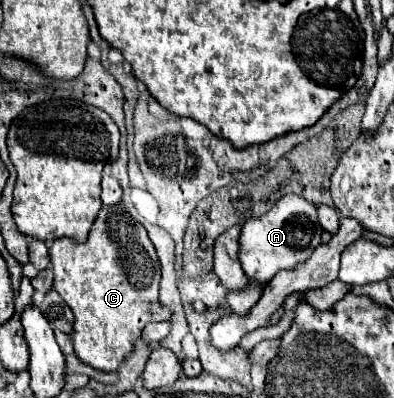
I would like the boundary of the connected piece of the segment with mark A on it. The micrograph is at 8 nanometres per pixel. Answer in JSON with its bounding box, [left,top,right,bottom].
[239,195,323,283]

